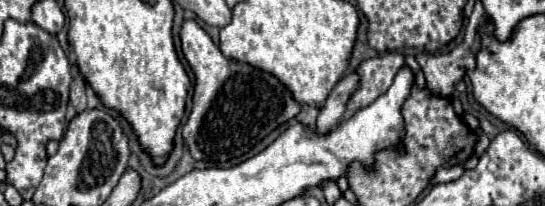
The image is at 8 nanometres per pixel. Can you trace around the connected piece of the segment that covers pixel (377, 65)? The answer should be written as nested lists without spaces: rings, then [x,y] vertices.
[[[387,53],[383,57],[371,57],[361,61],[359,67],[355,69],[355,73],[359,75],[359,85],[347,101],[343,119],[349,119],[355,111],[373,103],[377,95],[385,93],[391,87],[397,71],[403,67],[405,57],[401,53]]]

